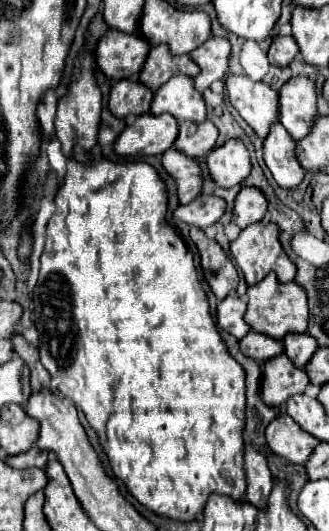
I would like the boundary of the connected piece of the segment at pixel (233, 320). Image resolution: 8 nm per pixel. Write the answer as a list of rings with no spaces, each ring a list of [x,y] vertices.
[[[227,295],[223,301],[217,303],[217,323],[223,331],[231,333],[237,339],[243,339],[249,333],[249,325],[243,321],[247,305],[237,295]]]

